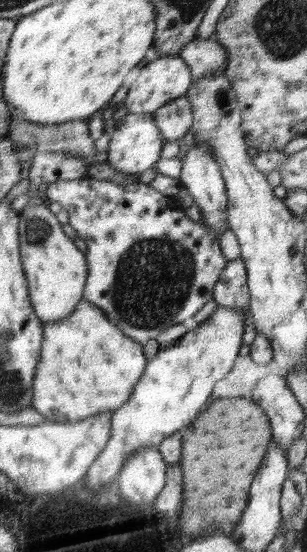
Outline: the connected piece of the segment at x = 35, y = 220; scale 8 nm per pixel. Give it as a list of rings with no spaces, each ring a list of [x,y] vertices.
[[[48,202],[25,206],[18,216],[21,264],[28,282],[31,306],[43,323],[59,321],[71,314],[83,299],[88,262],[71,238],[65,235],[61,223],[49,210]]]

